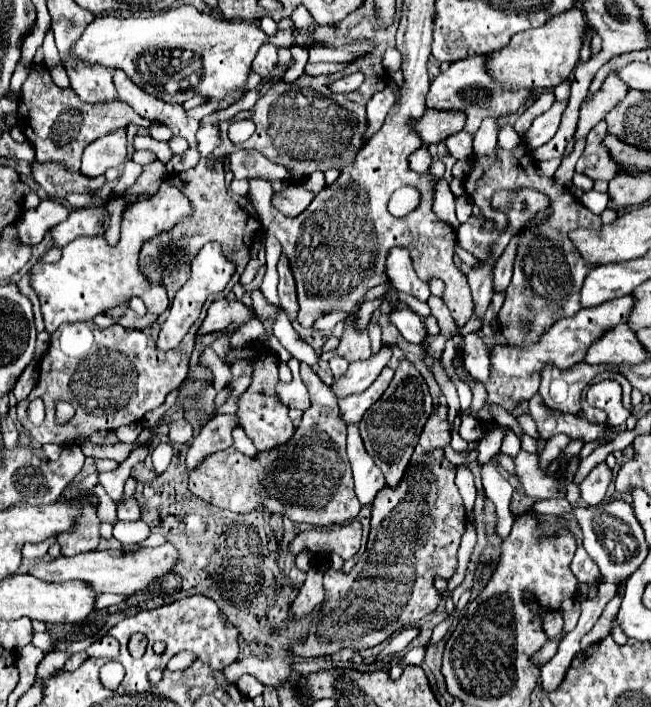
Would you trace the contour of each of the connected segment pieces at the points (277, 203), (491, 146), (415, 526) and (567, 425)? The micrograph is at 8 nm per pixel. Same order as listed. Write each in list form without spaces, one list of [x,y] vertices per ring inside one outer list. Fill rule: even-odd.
[[[290,184],[284,192],[276,192],[272,196],[272,206],[280,210],[284,216],[296,216],[306,210],[306,206],[312,202],[314,194],[304,190],[300,184]]]
[[[484,120],[482,126],[478,128],[478,132],[474,134],[474,142],[472,142],[472,150],[474,154],[486,156],[492,154],[498,146],[498,124],[492,120]]]
[[[438,406],[432,418],[426,422],[420,442],[414,448],[412,460],[396,488],[384,486],[384,490],[378,492],[374,506],[372,506],[372,528],[366,552],[360,556],[360,560],[352,566],[348,574],[338,574],[336,570],[328,568],[324,574],[324,590],[326,590],[326,602],[318,610],[320,618],[314,620],[310,626],[310,634],[304,644],[292,644],[294,654],[302,654],[302,658],[310,656],[326,656],[334,654],[342,648],[372,648],[386,638],[390,638],[396,630],[414,624],[434,612],[440,604],[440,594],[434,590],[434,570],[442,570],[442,576],[448,580],[456,570],[456,552],[460,546],[460,536],[464,532],[464,506],[462,498],[458,494],[458,488],[454,484],[456,466],[446,460],[436,460],[432,454],[436,448],[444,448],[450,444],[450,430],[446,422],[448,408]]]
[[[534,394],[528,400],[528,410],[530,416],[536,422],[536,428],[542,438],[550,440],[556,434],[568,434],[570,438],[582,438],[584,442],[596,440],[604,434],[604,424],[590,424],[590,422],[580,422],[580,418],[572,414],[564,414],[560,410],[552,410],[542,402],[540,394]]]

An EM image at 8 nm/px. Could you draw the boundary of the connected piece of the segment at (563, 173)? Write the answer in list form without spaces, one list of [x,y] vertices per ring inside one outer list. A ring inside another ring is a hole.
[[[582,138],[575,143],[573,151],[562,160],[560,166],[554,174],[554,180],[556,183],[570,188],[572,186],[572,178],[575,174],[575,165],[582,155],[582,152],[586,145],[586,138]]]

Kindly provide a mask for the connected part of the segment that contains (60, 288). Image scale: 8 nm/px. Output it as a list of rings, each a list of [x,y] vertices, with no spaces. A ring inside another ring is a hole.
[[[164,180],[154,196],[132,202],[124,208],[120,240],[116,246],[110,246],[104,236],[80,236],[62,248],[60,262],[32,266],[32,288],[40,298],[46,330],[52,334],[64,322],[94,320],[94,316],[104,314],[114,306],[128,304],[132,296],[142,298],[148,312],[162,314],[168,308],[166,288],[162,282],[152,282],[140,270],[138,254],[146,240],[170,230],[180,218],[184,220],[188,216],[192,216],[190,200],[170,184],[170,180]]]

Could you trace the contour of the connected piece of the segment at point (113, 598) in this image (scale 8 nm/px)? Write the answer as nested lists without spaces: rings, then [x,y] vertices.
[[[100,594],[96,597],[96,610],[100,610],[103,608],[108,608],[120,602],[123,602],[127,599],[124,595],[117,595],[117,594]]]

